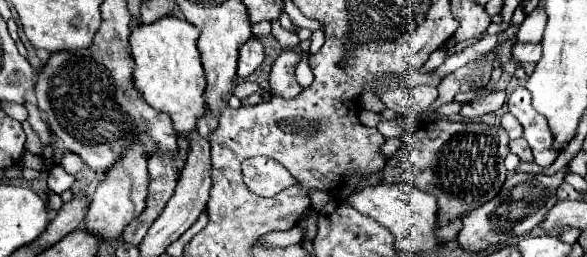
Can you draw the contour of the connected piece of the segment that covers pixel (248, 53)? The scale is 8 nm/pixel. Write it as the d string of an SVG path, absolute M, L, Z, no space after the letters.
M252 37L250 41L246 41L246 45L240 47L240 53L238 53L238 77L240 79L246 79L264 59L264 47L262 43Z

